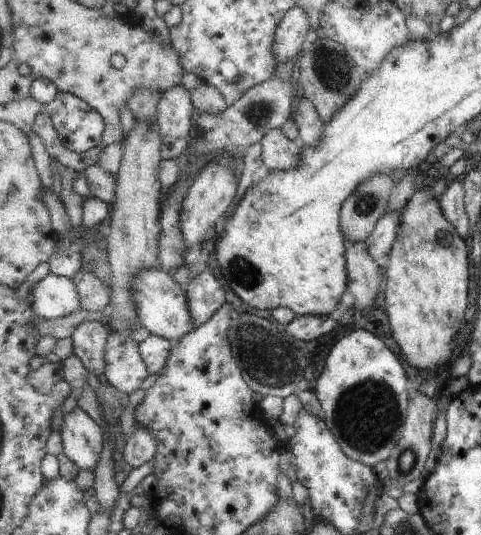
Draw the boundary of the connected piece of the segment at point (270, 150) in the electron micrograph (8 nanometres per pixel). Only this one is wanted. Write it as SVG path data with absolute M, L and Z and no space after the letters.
M281 129L269 132L261 142L262 161L269 170L295 169L301 161L303 146L299 141L285 137Z

